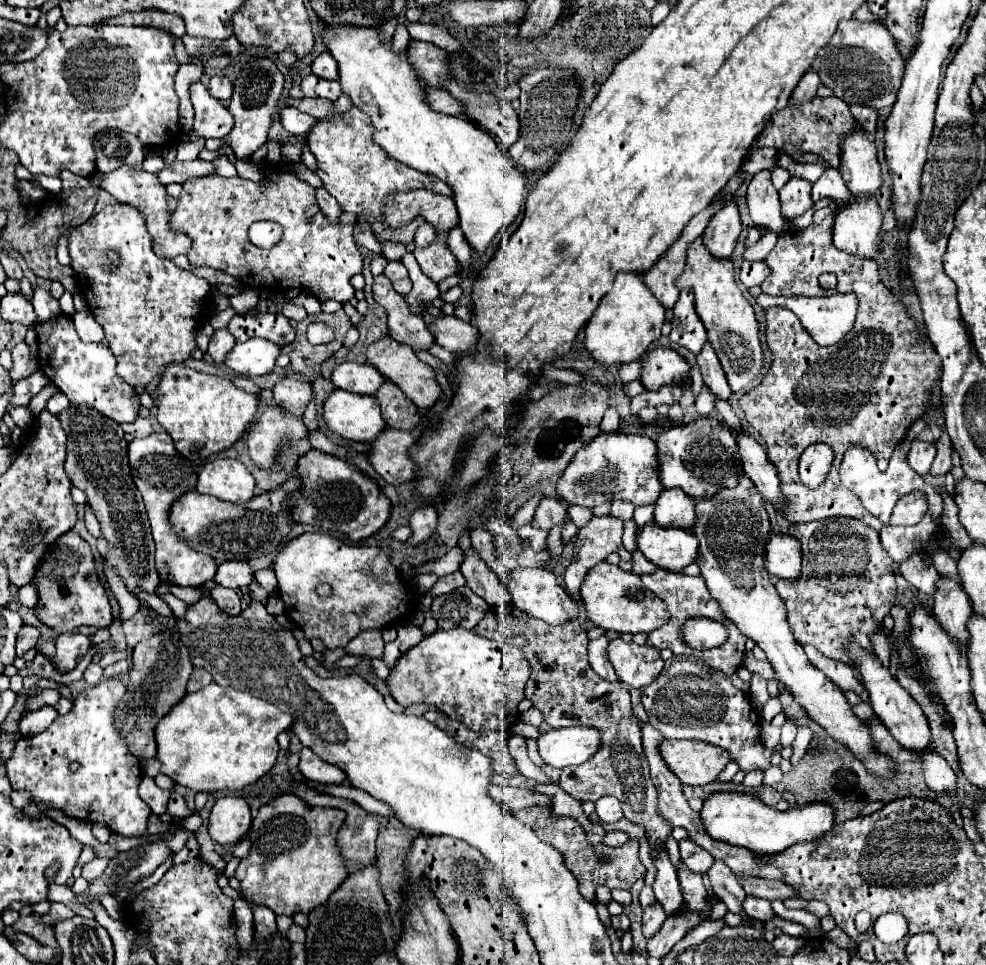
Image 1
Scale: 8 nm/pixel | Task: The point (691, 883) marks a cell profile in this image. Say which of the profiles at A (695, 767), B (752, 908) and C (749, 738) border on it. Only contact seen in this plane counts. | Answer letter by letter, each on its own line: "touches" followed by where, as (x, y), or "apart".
A: apart
B: apart
C: apart

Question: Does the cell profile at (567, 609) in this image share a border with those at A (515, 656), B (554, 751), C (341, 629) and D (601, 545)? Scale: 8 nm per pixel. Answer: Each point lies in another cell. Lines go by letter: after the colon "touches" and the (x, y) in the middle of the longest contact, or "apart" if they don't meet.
A: apart
B: apart
C: apart
D: touches (564, 588)

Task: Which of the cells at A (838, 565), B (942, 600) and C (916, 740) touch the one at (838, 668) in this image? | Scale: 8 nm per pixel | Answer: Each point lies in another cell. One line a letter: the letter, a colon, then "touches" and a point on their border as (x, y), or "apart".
A: touches (827, 656)
B: apart
C: touches (865, 689)

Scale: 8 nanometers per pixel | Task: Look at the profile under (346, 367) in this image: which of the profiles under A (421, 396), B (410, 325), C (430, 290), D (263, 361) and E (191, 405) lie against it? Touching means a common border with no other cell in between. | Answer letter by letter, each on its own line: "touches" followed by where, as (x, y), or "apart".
A: touches (376, 369)
B: apart
C: apart
D: apart
E: apart

